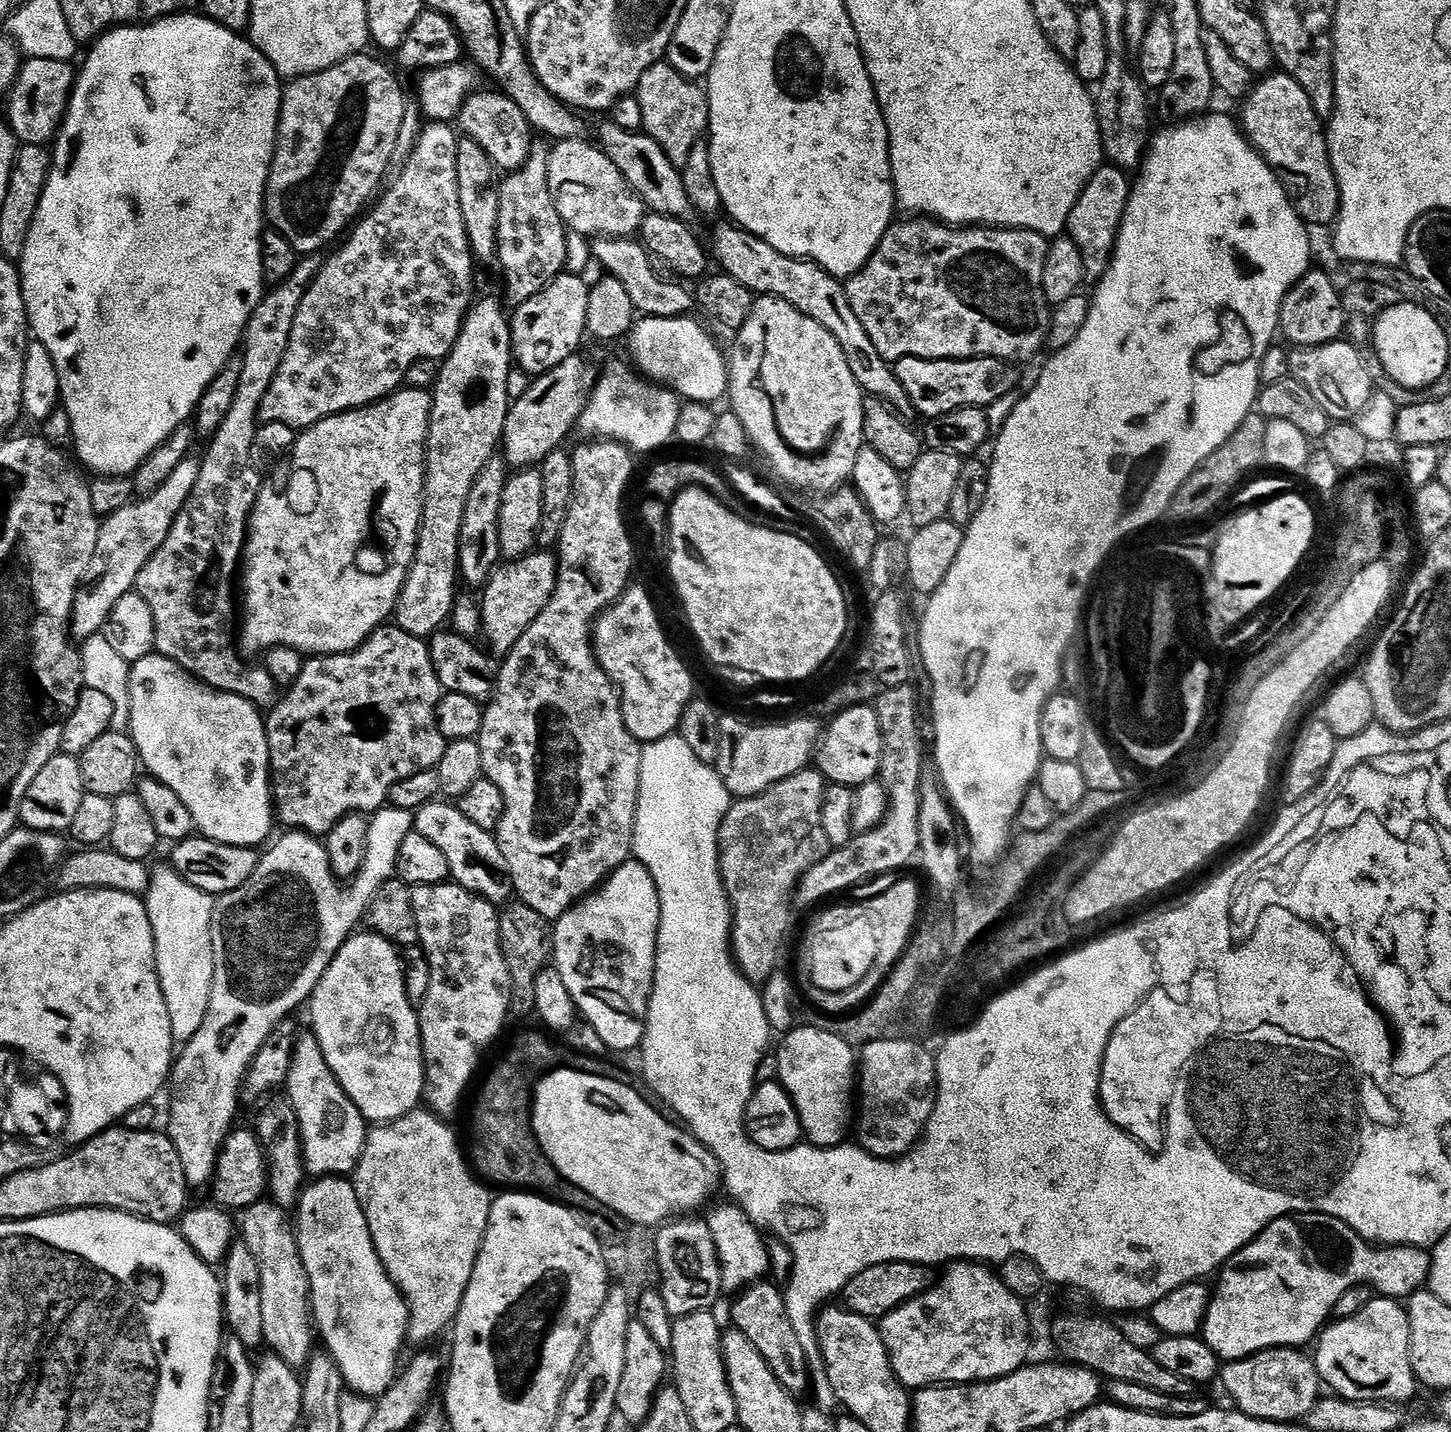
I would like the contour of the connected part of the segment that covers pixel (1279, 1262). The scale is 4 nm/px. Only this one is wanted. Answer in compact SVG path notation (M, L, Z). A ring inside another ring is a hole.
M1302 1212L1294 1216L1284 1216L1280 1220L1274 1221L1273 1224L1268 1225L1267 1228L1264 1229L1260 1235L1254 1237L1249 1244L1244 1247L1242 1250L1238 1250L1230 1259L1228 1259L1228 1263L1224 1265L1223 1268L1219 1269L1218 1277L1220 1276L1220 1281L1217 1282L1216 1288L1214 1284L1214 1291L1211 1293L1209 1302L1208 1302L1208 1313L1206 1314L1206 1318L1204 1319L1204 1327L1202 1329L1202 1339L1204 1340L1206 1346L1210 1348L1214 1352L1216 1356L1219 1356L1221 1361L1233 1361L1233 1360L1244 1360L1248 1356L1258 1355L1259 1352L1269 1351L1272 1348L1294 1348L1294 1349L1303 1349L1308 1344L1311 1345L1313 1341L1317 1339L1318 1333L1329 1323L1330 1317L1335 1313L1336 1303L1338 1302L1338 1298L1342 1298L1342 1294L1346 1294L1346 1290L1350 1290L1354 1286L1358 1286L1359 1284L1367 1284L1369 1288L1372 1289L1373 1293L1379 1294L1384 1298L1407 1298L1412 1296L1414 1293L1421 1291L1427 1285L1428 1275L1430 1274L1430 1266L1432 1265L1432 1257L1429 1255L1427 1251L1423 1248L1409 1248L1407 1246L1373 1246L1369 1241L1364 1240L1359 1234L1350 1226L1346 1226L1346 1222L1342 1222L1338 1218L1334 1218L1333 1216L1324 1216L1321 1212Z

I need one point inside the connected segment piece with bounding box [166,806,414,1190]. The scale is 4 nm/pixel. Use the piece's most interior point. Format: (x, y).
(273, 938)

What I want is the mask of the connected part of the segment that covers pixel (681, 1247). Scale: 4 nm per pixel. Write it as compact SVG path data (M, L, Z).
M676 1218L665 1223L655 1233L655 1263L660 1263L660 1284L658 1291L664 1300L666 1310L673 1318L694 1315L715 1309L716 1299L722 1296L720 1286L720 1263L710 1238L707 1219Z

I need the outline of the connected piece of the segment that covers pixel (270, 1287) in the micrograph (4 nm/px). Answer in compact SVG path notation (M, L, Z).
M261 1202L252 1208L243 1209L241 1220L238 1220L238 1232L242 1235L242 1243L250 1246L254 1258L258 1258L258 1270L262 1270L262 1330L264 1343L271 1355L282 1358L286 1366L297 1370L307 1369L309 1360L314 1355L314 1321L312 1318L312 1295L306 1270L302 1266L300 1247L296 1241L296 1229L289 1213L271 1202Z

